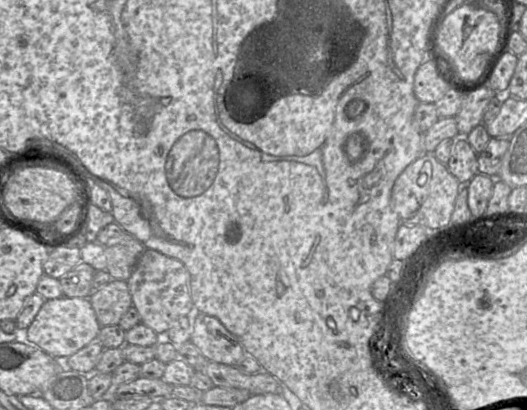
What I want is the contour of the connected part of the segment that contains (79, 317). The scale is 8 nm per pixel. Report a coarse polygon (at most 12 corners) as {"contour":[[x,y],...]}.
{"contour":[[88,298],[45,300],[25,330],[52,359],[97,340]]}

